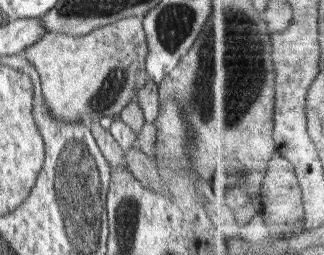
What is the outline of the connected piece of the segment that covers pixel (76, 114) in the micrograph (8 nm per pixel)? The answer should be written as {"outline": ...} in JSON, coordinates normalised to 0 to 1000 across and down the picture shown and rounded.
{"outline":[[[423,63],[333,90],[275,133],[235,145],[188,129],[142,129],[117,165],[71,200],[74,227],[120,290],[139,412],[170,463],[194,478],[272,467],[299,475],[306,455],[333,447],[340,416],[352,416],[358,400],[370,400],[377,431],[420,376],[420,353],[432,357],[457,314],[448,271],[448,220],[457,204],[451,125],[441,114],[441,75]]]}

